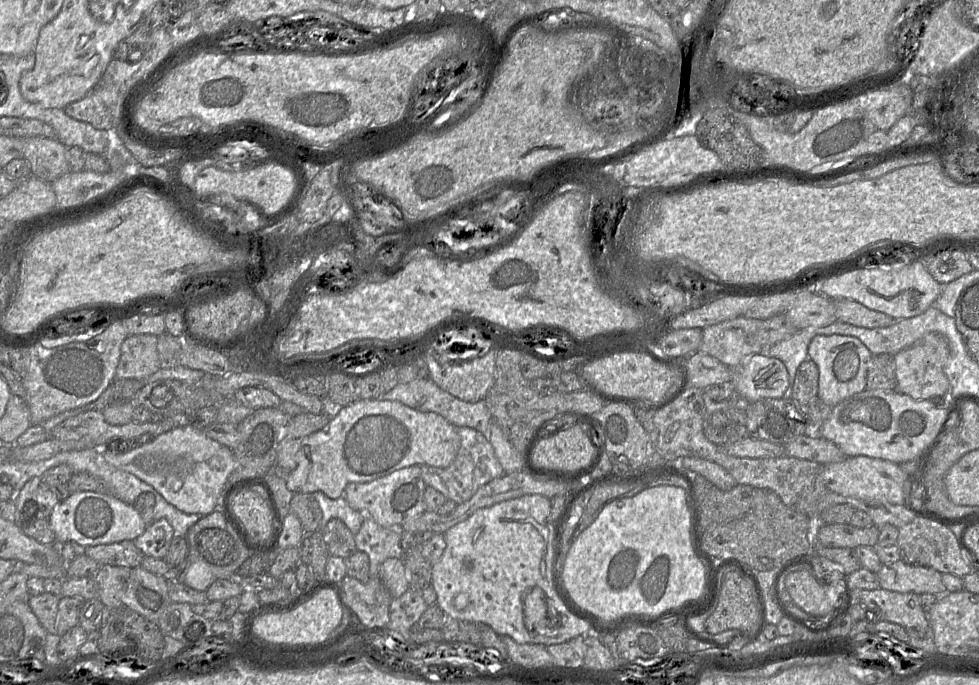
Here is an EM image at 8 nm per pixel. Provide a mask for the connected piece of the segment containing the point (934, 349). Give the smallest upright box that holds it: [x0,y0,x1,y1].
[895,333,949,400]

